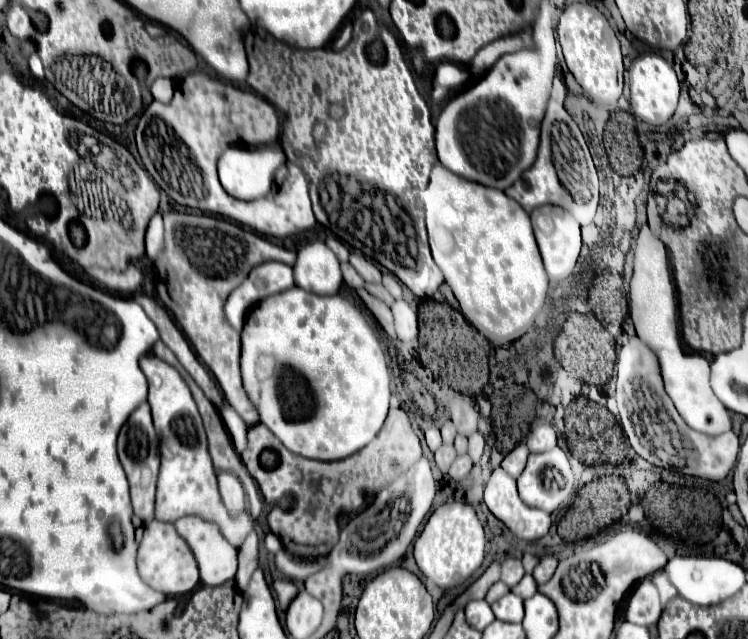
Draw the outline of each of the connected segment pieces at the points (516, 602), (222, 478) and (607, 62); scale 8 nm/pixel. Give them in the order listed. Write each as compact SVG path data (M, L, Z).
M508 592L498 602L492 604L492 612L494 612L494 616L498 620L504 620L504 622L522 622L522 618L524 618L522 598L512 594L512 592Z
M220 472L218 474L218 486L220 486L220 496L222 496L224 504L228 506L228 510L232 510L232 514L236 514L236 510L246 508L244 488L232 472Z
M570 4L562 12L562 18L558 22L558 38L560 46L568 64L568 70L576 78L576 82L582 86L584 94L604 106L616 106L618 98L622 96L622 52L620 52L620 42L604 18L604 14L592 6L592 4Z

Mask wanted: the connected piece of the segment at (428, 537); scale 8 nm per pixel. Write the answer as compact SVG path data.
M450 502L438 506L414 542L414 558L418 568L440 588L454 588L464 584L482 566L484 556L486 534L474 508L466 502Z

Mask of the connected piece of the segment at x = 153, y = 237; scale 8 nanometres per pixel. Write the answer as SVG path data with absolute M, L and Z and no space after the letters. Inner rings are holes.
M156 214L146 230L146 256L150 262L156 262L158 256L162 254L164 246L164 224L162 224L162 214Z

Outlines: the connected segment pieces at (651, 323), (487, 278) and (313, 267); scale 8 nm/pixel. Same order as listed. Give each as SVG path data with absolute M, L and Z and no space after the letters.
M646 224L640 228L640 236L634 248L634 274L630 280L628 302L630 302L628 304L630 318L636 326L636 334L656 354L660 364L660 374L664 378L666 394L672 398L684 422L690 428L704 434L722 434L724 430L730 430L732 428L730 414L724 408L724 404L714 396L708 382L710 376L708 360L702 354L688 354L682 348L680 330L678 330L678 300L676 300L670 266L668 266L668 254L664 244L656 236L652 236Z
M436 162L432 168L430 184L424 194L424 212L434 262L442 270L446 284L452 288L466 320L484 336L510 336L520 328L532 326L546 302L548 276L542 266L530 216L502 190L460 178L444 168L442 162Z
M314 240L298 250L294 280L308 292L336 294L342 284L338 258L322 240Z

